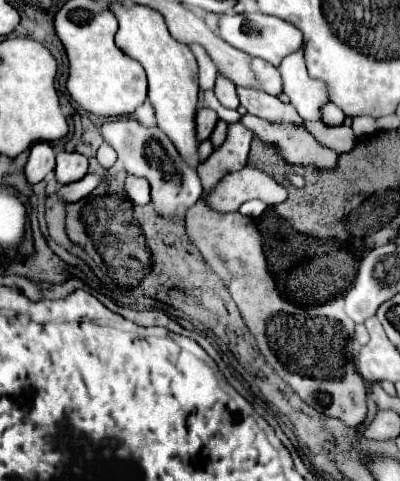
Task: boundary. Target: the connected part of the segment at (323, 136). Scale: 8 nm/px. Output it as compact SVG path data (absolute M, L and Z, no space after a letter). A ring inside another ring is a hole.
M304 121L305 128L311 133L316 140L325 146L331 146L333 150L337 150L339 154L353 150L355 146L355 136L351 126L337 126L337 128L329 128L321 121L310 122Z

